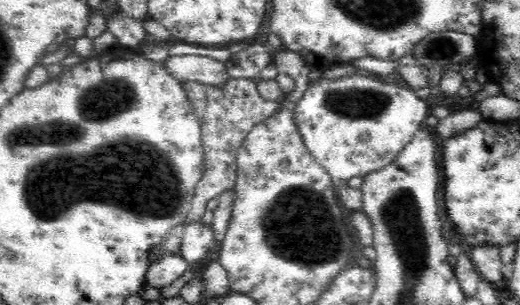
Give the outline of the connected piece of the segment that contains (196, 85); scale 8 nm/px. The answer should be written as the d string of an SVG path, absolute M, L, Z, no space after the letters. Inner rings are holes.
M229 79L225 85L217 87L208 84L189 80L182 81L183 90L187 94L189 102L195 109L195 114L199 120L202 132L202 145L204 150L204 170L202 178L197 184L188 219L191 221L201 221L207 210L207 203L213 198L217 198L220 193L231 190L235 185L237 175L236 157L239 147L242 147L243 141L247 138L254 127L263 120L275 116L282 109L282 102L271 102L261 98L258 93L257 79Z

